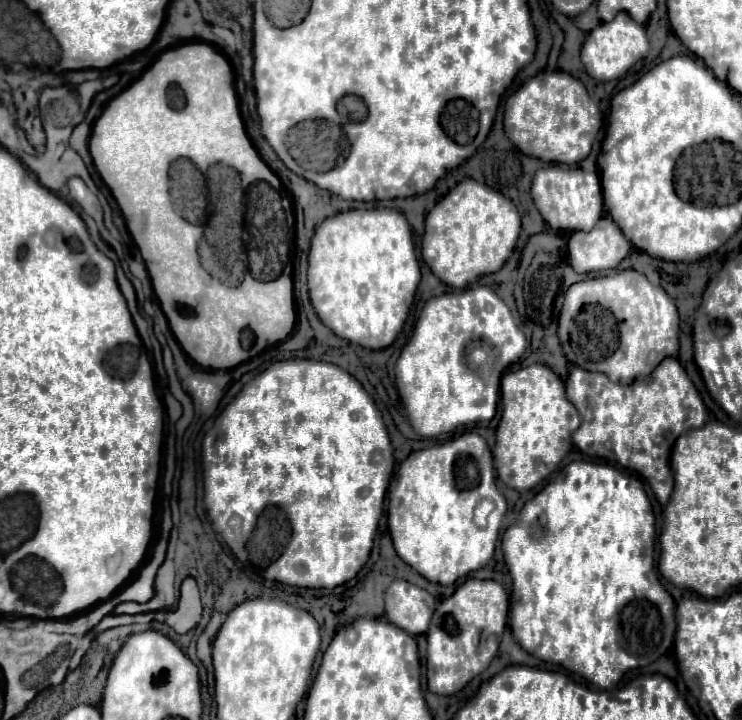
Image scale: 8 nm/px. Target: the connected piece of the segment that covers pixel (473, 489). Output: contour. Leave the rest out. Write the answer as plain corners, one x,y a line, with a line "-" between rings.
464,433
444,445
410,453
388,488
388,529
396,553
438,585
452,585
492,559
504,513
506,499
496,487
492,453
484,437
476,433

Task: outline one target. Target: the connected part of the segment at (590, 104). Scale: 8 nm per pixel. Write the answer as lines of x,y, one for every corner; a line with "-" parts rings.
540,71
512,93
504,107
504,131
524,153
550,163
580,163
588,157
602,127
598,105
590,99
582,81
564,71

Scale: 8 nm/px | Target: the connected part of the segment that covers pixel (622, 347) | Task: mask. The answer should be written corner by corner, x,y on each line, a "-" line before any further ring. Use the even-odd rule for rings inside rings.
634,269
574,283
564,293
564,305
558,316
557,334
568,361
586,371
606,373
616,383
632,383
640,377
644,379
664,357
676,357
679,350
679,332
680,319
674,301
660,285
652,285
642,273

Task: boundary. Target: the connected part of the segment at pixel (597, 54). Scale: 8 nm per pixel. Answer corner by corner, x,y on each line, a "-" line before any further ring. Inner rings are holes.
620,11
620,15
616,15
614,21
610,23
600,23
596,29
592,29
582,45
582,53
580,59
584,63
586,73
592,79
598,81
612,81
622,77
636,61
640,61
642,57
646,57
648,53
648,37
646,37
646,29
644,25
636,23
628,13

